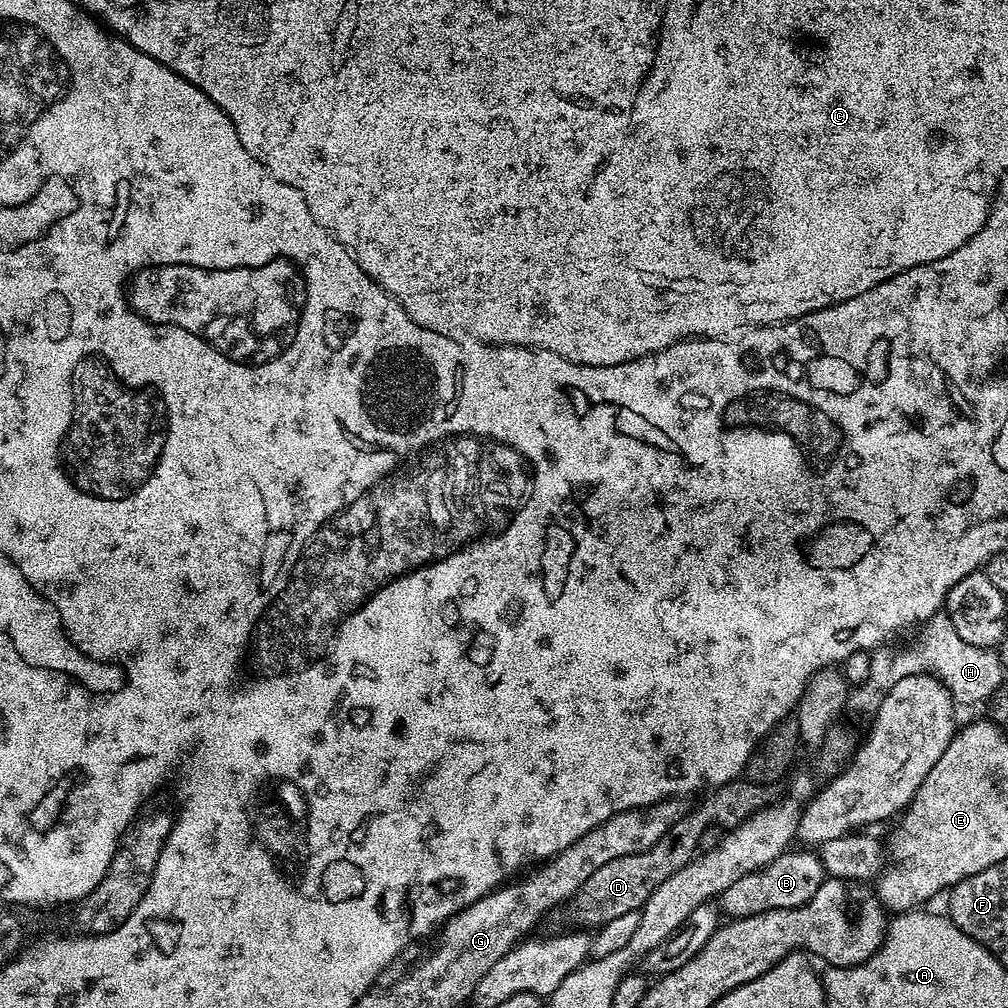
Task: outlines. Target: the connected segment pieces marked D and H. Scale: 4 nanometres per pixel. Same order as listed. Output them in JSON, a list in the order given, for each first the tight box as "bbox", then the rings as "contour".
[{"bbox":[566,778,775,930],"contour":[[[747,778],[731,780],[730,783],[717,785],[702,805],[694,810],[681,813],[679,819],[671,824],[670,829],[654,845],[644,851],[614,858],[594,870],[590,878],[572,895],[566,905],[569,925],[580,930],[597,930],[604,924],[618,918],[619,915],[639,911],[643,904],[662,882],[671,874],[677,873],[682,866],[691,861],[698,852],[698,840],[704,830],[710,826],[719,826],[723,830],[737,828],[746,818],[758,809],[766,808],[775,801],[775,792],[771,785],[754,783]]]},{"bbox":[846,612,1006,716],"contour":[[[944,612],[932,616],[920,629],[914,648],[892,650],[890,646],[875,649],[869,656],[866,692],[853,687],[847,696],[846,708],[866,716],[875,713],[895,683],[902,679],[926,673],[933,675],[948,688],[955,703],[976,704],[991,699],[1003,685],[1006,666],[995,649],[969,645],[960,637],[951,618]]]}]

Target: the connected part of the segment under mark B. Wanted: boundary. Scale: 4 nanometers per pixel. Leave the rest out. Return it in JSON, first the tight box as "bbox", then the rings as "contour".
{"bbox":[718,851,826,920],"contour":[[[796,851],[784,852],[760,871],[751,872],[738,878],[738,882],[733,882],[725,892],[720,893],[718,897],[719,911],[725,917],[741,920],[766,910],[801,908],[803,904],[810,902],[810,898],[814,898],[818,886],[822,886],[822,882],[826,879],[824,864],[815,851]]]}

